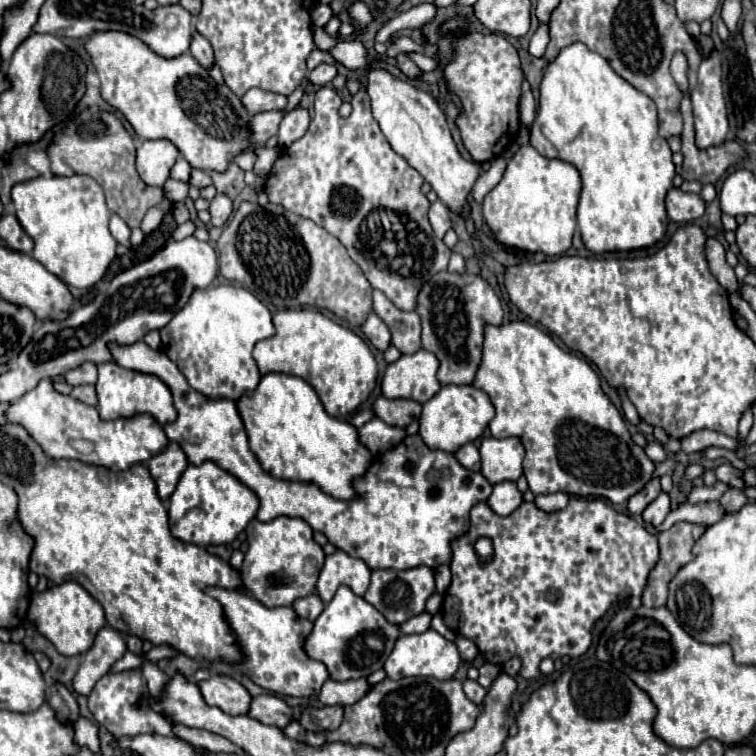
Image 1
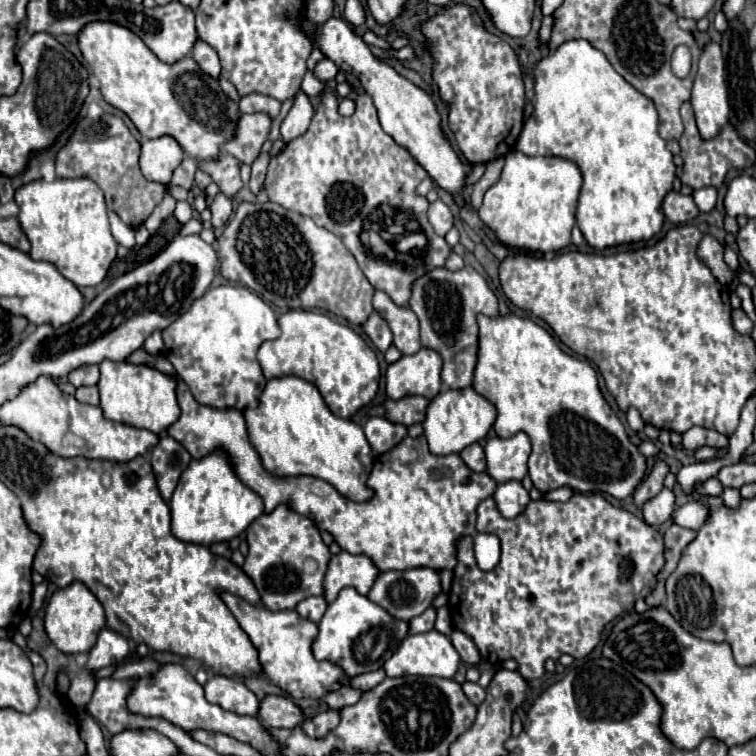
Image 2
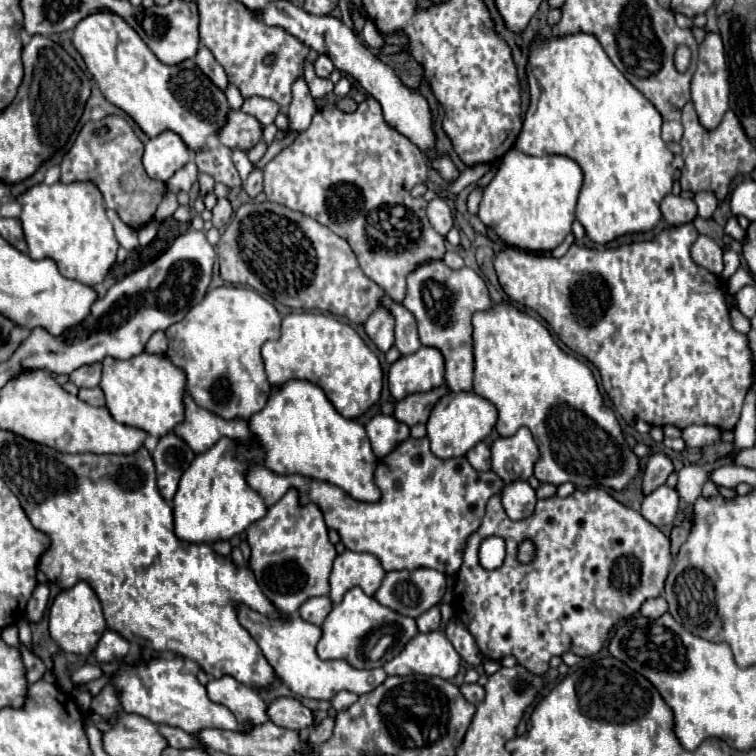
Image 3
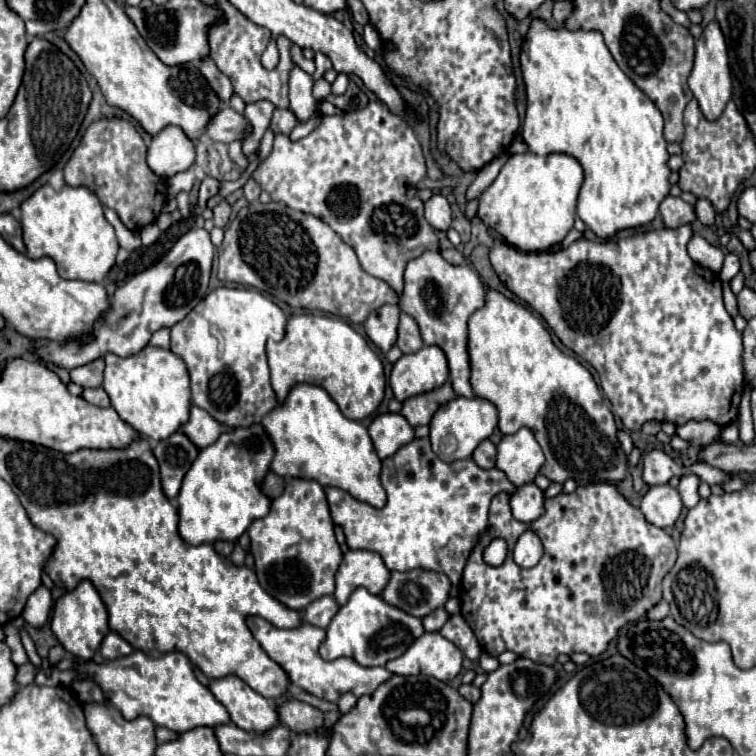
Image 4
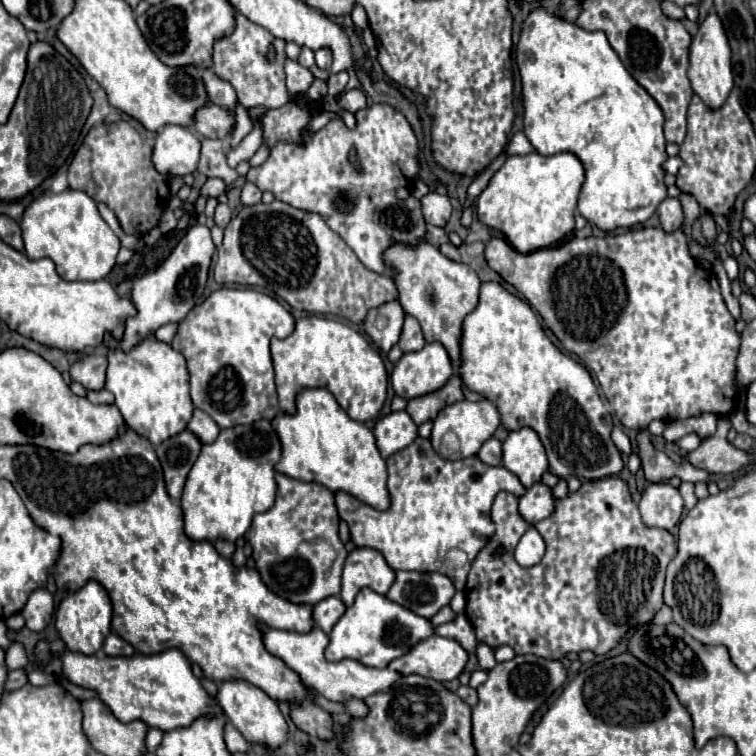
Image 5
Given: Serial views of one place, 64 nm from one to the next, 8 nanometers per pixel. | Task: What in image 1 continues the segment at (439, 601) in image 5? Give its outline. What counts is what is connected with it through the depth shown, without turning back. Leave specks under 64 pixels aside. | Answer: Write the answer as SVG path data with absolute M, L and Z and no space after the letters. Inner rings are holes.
M416 566L410 570L374 570L372 582L368 592L364 594L364 600L368 600L372 606L376 606L388 622L392 624L404 624L410 616L416 616L424 612L426 600L436 592L434 584L434 572L428 566Z

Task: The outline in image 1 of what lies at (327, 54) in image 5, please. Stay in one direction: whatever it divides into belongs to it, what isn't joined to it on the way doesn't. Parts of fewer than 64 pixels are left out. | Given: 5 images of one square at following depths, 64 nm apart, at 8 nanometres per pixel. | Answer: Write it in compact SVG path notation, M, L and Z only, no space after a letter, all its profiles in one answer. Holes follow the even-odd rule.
M318 64L318 66L308 74L308 80L314 82L316 86L324 86L324 84L332 82L336 74L338 74L338 72L336 72L336 66L332 66L332 64Z

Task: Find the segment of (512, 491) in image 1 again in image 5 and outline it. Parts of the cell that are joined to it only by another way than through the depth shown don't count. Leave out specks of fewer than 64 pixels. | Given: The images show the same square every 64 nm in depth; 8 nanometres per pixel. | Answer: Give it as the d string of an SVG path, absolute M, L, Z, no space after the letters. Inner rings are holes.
M542 482L528 488L528 492L524 496L520 496L518 504L520 504L520 514L528 522L544 520L544 518L552 516L556 510L556 498L552 494L552 488Z

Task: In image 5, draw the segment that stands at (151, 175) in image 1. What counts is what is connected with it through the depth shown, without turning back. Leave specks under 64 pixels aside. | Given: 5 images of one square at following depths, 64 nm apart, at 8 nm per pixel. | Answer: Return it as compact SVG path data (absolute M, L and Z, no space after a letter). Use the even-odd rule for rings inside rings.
M162 126L156 136L152 162L162 176L188 176L200 160L200 140L186 126Z

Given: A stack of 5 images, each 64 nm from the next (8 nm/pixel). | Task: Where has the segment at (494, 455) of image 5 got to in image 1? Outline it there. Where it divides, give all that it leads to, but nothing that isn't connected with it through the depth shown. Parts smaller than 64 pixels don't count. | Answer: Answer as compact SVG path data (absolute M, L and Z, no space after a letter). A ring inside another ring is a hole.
M472 442L470 444L464 444L454 456L460 460L460 464L464 464L464 468L468 468L472 472L478 472L480 466L482 466L482 462L480 462L480 450Z

